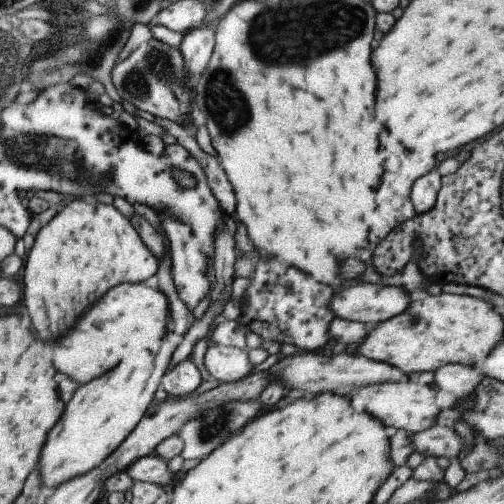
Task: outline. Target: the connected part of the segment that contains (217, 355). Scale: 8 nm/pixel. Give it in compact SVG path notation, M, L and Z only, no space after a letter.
M221 345L210 346L204 356L204 366L210 377L221 383L234 383L257 370L248 362L247 348L241 350Z

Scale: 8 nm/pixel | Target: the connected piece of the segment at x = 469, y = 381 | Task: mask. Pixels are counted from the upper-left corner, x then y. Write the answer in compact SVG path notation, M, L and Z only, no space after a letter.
M446 364L434 372L438 388L450 388L450 394L462 398L471 394L485 378L470 365Z

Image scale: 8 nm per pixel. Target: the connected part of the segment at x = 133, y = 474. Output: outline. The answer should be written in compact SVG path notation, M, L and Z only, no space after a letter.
M149 455L136 460L125 472L133 483L146 482L169 489L173 474L164 460Z

